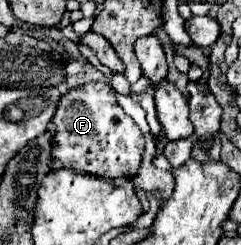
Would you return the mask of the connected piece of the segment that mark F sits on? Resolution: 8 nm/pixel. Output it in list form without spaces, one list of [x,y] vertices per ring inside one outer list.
[[[88,82],[82,88],[66,92],[60,98],[54,124],[58,126],[58,132],[54,136],[56,146],[52,146],[52,156],[60,160],[64,168],[74,168],[102,178],[136,176],[144,154],[144,136],[136,122],[116,104],[110,84]]]

